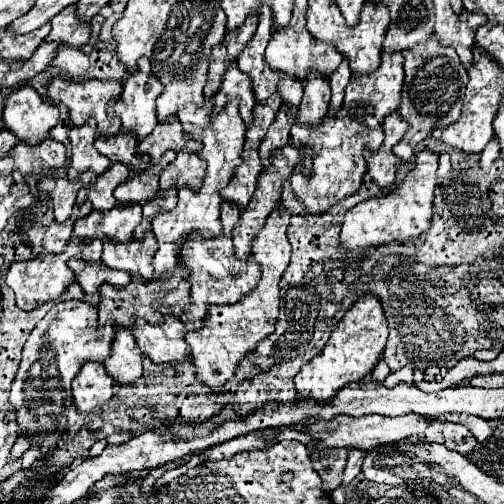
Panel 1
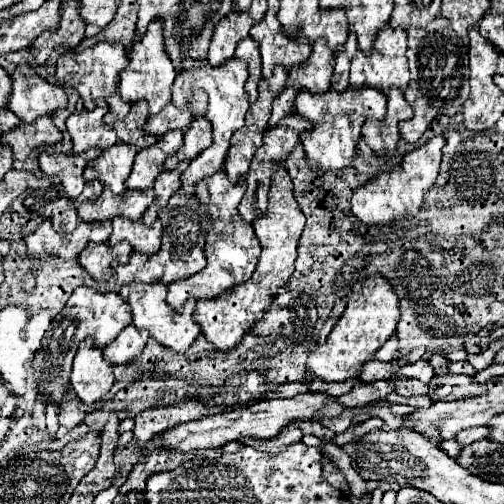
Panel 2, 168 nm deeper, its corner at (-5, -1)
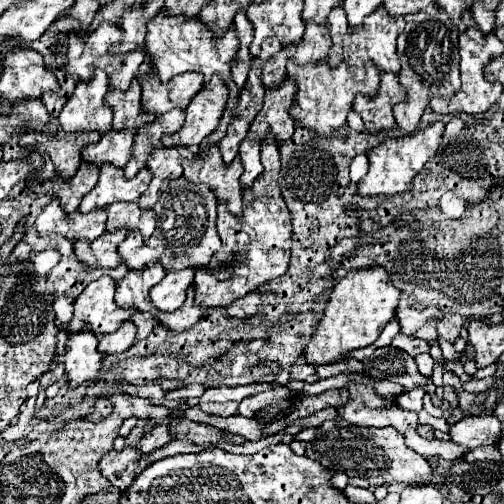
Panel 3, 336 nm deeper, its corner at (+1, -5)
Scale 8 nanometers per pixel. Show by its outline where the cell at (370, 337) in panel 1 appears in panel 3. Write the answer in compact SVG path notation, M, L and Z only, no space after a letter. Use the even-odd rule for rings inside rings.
M384 267L350 271L334 287L332 297L324 309L324 317L316 329L316 335L304 351L308 365L312 367L330 365L344 359L348 351L372 345L378 339L380 331L386 327L386 323L394 319L398 307L398 295L400 291L388 281L388 273Z

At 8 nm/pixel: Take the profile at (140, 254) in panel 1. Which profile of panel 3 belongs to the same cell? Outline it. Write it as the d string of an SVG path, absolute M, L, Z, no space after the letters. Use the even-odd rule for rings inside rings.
M112 203L112 207L108 207L106 229L110 233L120 227L124 227L128 231L138 231L140 215L142 215L142 211L140 211L138 203Z

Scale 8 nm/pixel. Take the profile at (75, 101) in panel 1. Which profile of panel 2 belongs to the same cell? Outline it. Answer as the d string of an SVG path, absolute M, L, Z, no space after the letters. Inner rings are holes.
M100 41L94 47L82 51L62 53L56 61L56 77L60 81L66 81L70 87L74 87L80 93L86 109L94 109L96 99L106 99L110 111L114 111L118 117L126 117L132 105L118 95L118 73L122 71L122 67L126 67L126 63L128 63L128 53L120 43Z

